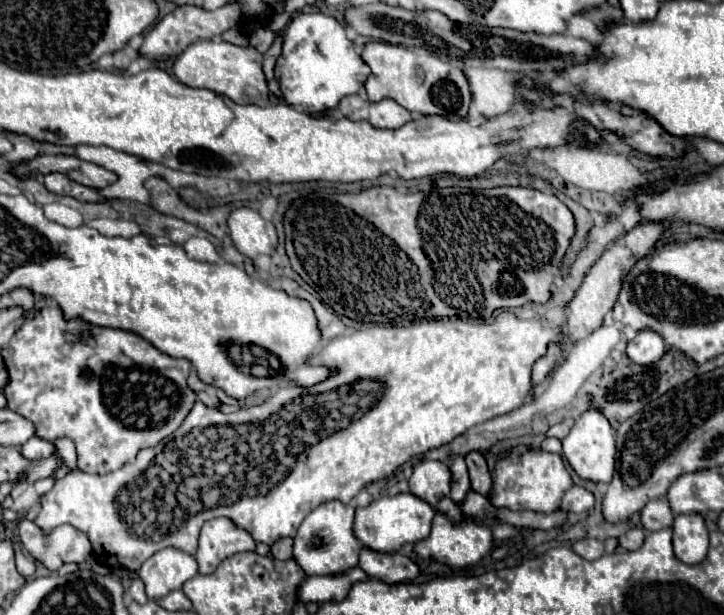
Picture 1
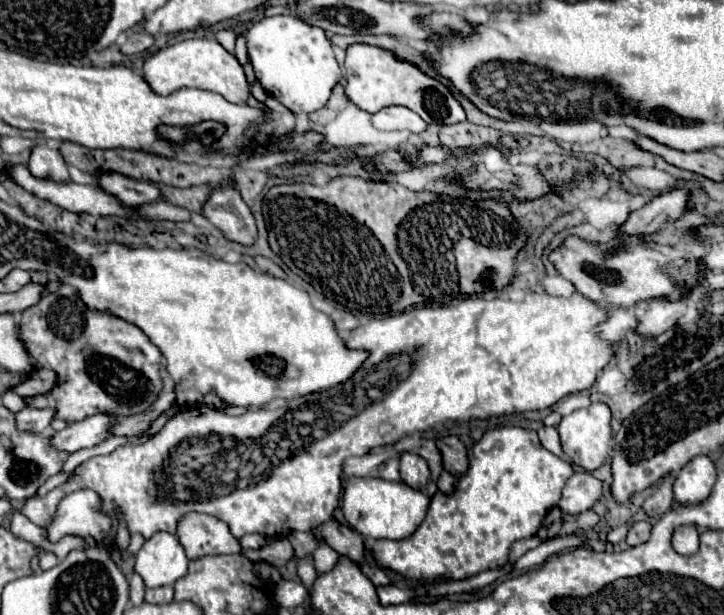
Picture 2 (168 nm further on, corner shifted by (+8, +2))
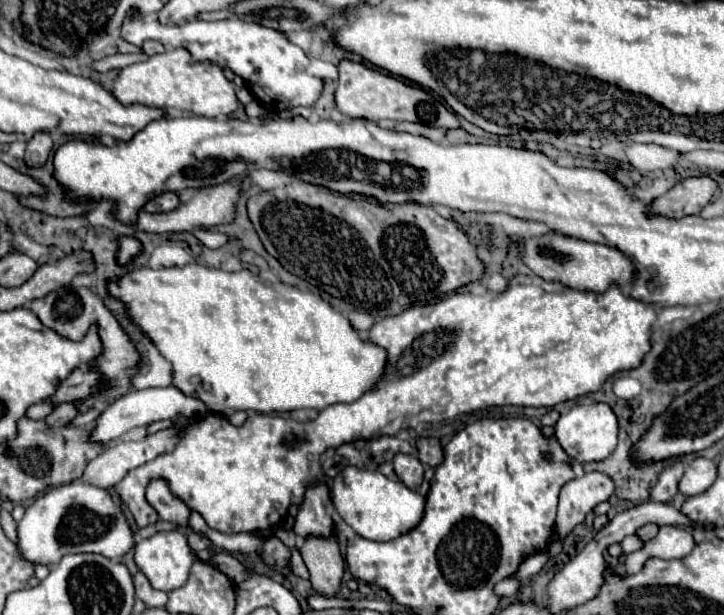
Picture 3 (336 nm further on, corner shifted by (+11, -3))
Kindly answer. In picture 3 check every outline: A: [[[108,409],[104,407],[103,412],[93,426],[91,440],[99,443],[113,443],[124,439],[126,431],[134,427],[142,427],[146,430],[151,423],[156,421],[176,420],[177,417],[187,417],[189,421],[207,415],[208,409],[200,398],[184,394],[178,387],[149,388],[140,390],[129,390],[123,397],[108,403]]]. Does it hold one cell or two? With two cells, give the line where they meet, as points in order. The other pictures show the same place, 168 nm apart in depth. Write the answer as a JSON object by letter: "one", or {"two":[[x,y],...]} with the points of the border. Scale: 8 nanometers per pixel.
{"A":"one"}

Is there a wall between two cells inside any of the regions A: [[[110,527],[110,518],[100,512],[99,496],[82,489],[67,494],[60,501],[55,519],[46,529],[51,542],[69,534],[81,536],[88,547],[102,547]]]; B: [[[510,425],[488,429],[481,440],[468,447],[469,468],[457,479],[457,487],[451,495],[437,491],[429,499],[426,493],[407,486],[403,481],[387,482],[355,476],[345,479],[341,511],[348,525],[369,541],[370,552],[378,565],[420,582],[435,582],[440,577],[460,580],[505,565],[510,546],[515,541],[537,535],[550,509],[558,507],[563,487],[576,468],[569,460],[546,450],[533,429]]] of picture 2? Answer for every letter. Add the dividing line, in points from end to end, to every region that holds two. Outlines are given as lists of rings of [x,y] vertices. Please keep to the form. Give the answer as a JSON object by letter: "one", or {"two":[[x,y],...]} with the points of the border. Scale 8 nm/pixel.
{"A":"one","B":{"two":[[430,499],[421,523],[406,538],[376,538],[368,540]]}}

